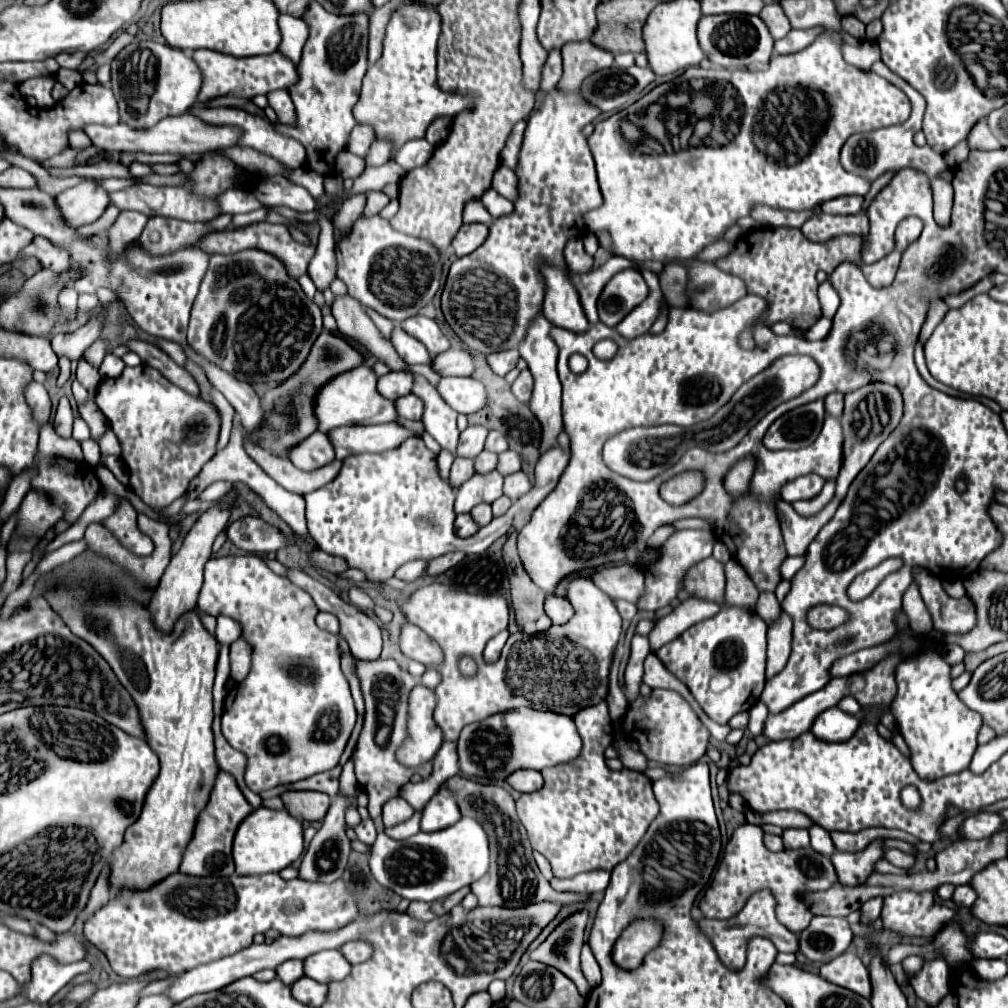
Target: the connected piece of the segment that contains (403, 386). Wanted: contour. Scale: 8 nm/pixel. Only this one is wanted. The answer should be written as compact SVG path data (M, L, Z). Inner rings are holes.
M388 372L378 378L378 392L384 398L398 400L400 396L410 394L412 390L412 376L406 372Z

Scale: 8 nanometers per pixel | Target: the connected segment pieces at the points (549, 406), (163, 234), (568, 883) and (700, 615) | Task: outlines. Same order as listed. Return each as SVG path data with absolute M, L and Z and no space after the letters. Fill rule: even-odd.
M540 314L528 328L528 334L518 348L520 356L528 362L528 368L534 376L534 394L530 400L530 410L542 424L542 454L546 450L552 450L554 446L558 446L558 434L562 432L562 414L560 414L560 390L562 388L560 388L558 372L556 372L558 346L550 338L550 328L552 328L552 324L544 318L544 314Z
M222 214L212 222L184 222L176 218L150 218L142 236L138 238L152 254L170 254L188 244L196 244L200 236L212 230L224 230L230 226L230 214Z
M596 870L596 872L588 872L588 874L580 874L574 876L570 880L558 880L554 878L550 884L554 890L558 892L582 892L582 894L596 894L596 892L604 892L608 886L610 874L604 870Z
M688 598L688 600L680 602L668 616L658 620L654 630L648 634L652 650L658 650L666 642L678 638L678 634L682 634L686 628L690 628L706 618L712 618L716 612L718 612L718 604L714 604L714 602L706 602L706 600L698 600L698 598Z

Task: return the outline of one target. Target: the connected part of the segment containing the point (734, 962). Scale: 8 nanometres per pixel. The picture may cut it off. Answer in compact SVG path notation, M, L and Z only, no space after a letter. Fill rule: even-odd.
M760 890L758 894L754 894L746 902L744 910L730 920L706 920L706 918L702 918L696 924L702 930L702 934L708 934L708 940L714 944L718 958L730 970L742 970L742 966L746 962L746 944L752 936L768 938L770 942L774 942L778 952L792 952L792 954L798 952L798 936L776 920L776 914L772 910L772 894L768 890Z

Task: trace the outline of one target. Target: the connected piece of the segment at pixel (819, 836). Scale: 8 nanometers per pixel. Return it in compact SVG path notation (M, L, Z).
M814 824L808 829L810 835L810 845L816 852L831 856L835 852L835 846L830 836L830 832L823 829L821 826Z

